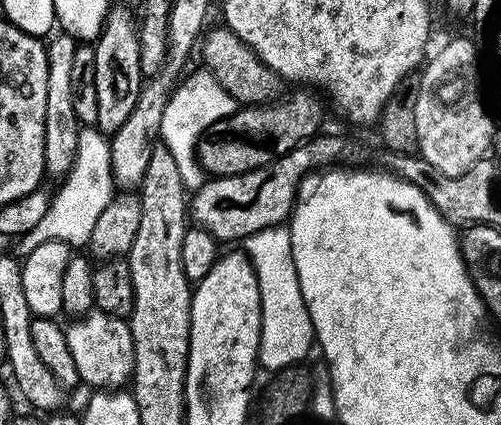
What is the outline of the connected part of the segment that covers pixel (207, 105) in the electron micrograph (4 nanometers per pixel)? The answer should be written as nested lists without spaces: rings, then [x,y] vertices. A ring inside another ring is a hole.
[[[199,66],[176,85],[163,110],[160,126],[160,141],[163,141],[173,155],[175,165],[181,176],[182,184],[194,192],[203,187],[206,173],[198,160],[198,144],[217,122],[226,121],[241,108],[240,101],[233,97],[215,78],[207,67]]]

